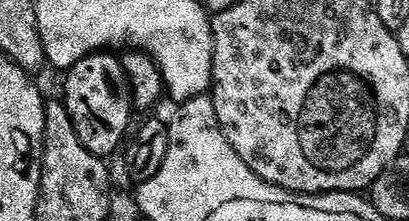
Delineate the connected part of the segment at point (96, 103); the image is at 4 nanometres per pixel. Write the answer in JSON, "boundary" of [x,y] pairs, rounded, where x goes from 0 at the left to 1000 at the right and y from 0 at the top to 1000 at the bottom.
{"boundary":[[[262,226],[230,235],[225,253],[198,262],[198,281],[181,290],[161,344],[159,466],[178,534],[178,570],[188,570],[198,643],[230,706],[271,715],[291,665],[303,665],[313,629],[311,575],[320,561],[320,507],[325,511],[320,394],[298,267]]]}

